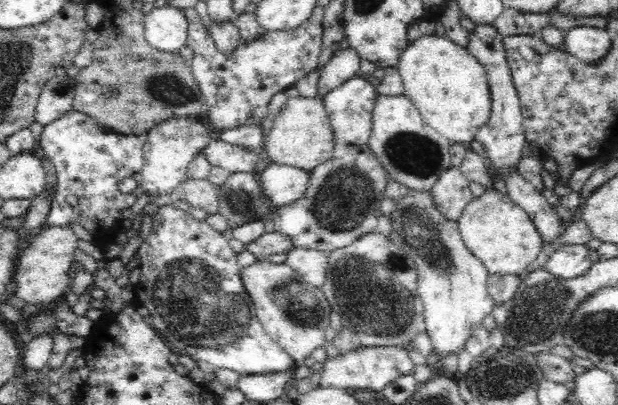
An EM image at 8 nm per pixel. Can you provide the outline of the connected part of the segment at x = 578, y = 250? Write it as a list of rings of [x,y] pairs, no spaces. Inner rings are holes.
[[[563,245],[548,257],[544,269],[557,279],[574,279],[591,267],[589,248],[586,245]]]

